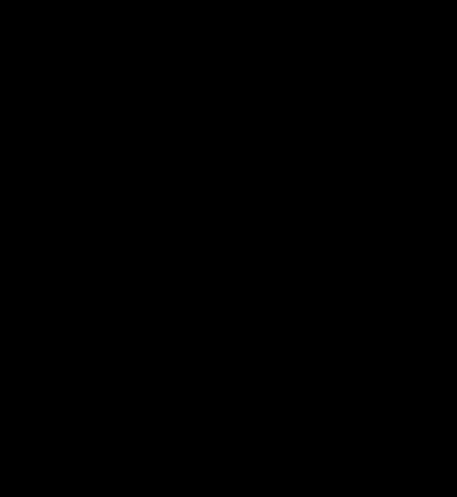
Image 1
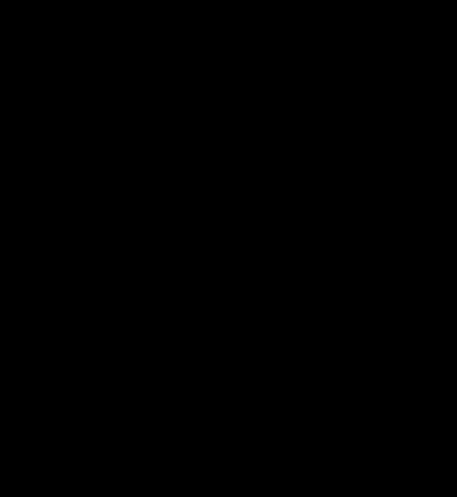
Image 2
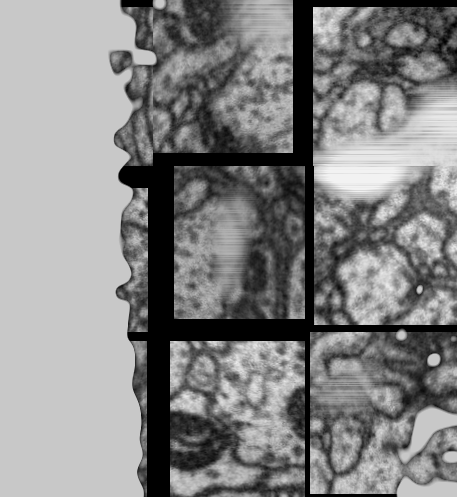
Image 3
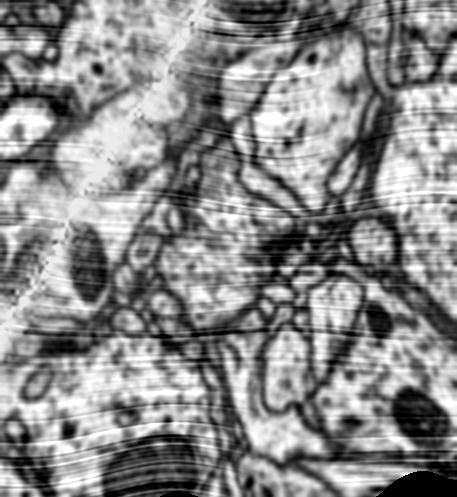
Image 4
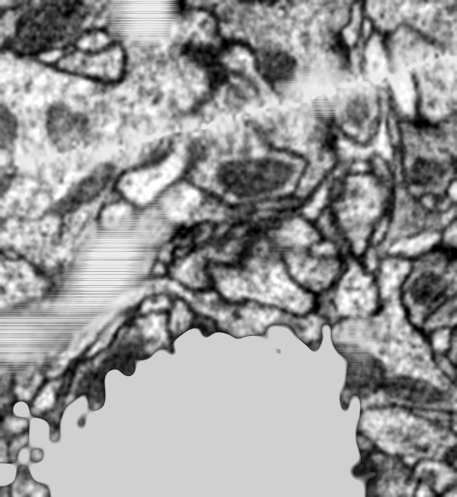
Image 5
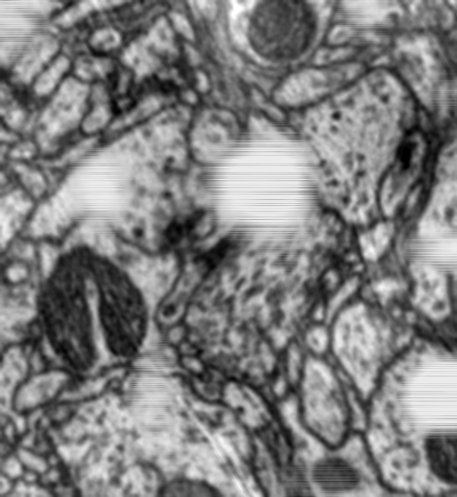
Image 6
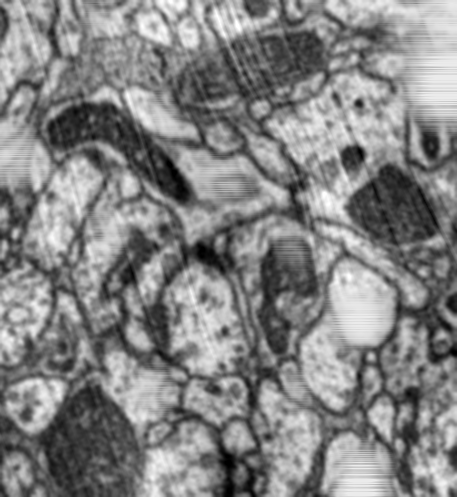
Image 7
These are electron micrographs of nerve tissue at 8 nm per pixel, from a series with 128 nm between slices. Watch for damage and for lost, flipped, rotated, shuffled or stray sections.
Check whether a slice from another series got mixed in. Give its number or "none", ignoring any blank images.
5

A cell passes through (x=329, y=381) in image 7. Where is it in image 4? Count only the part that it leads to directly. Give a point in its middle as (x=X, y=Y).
(x=287, y=359)

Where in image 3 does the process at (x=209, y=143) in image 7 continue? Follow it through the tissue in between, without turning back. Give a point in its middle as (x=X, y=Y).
(x=347, y=434)

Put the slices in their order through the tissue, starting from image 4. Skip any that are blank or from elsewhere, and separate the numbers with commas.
4, 6, 3, 7

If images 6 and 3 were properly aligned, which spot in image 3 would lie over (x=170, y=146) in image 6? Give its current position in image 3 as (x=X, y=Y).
(x=314, y=457)

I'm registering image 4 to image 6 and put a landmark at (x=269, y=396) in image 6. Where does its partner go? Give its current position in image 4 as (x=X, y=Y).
(x=228, y=349)

